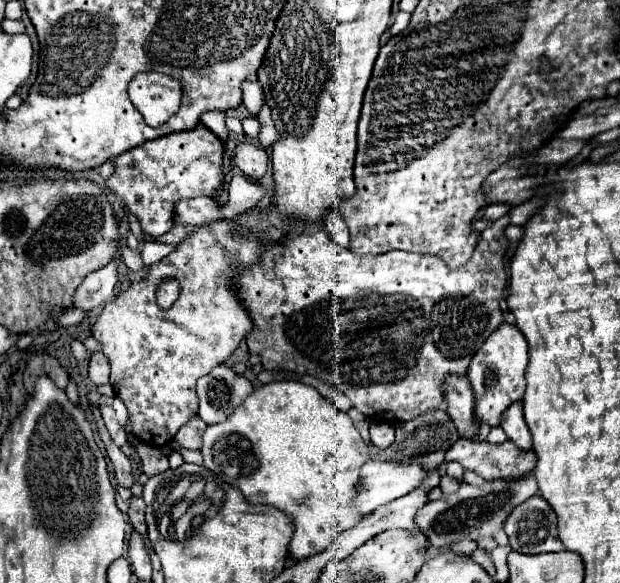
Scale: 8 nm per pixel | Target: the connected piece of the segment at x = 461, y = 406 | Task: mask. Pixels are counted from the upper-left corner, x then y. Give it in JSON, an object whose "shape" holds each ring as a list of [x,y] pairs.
{"shape":[[[447,376],[443,382],[443,392],[447,400],[447,412],[455,422],[459,434],[463,438],[471,438],[477,434],[477,422],[473,418],[473,390],[467,378],[451,378]]]}

